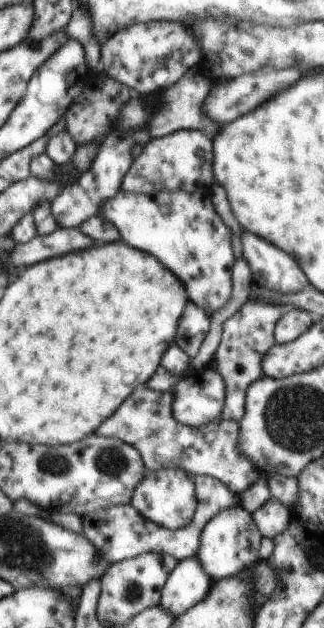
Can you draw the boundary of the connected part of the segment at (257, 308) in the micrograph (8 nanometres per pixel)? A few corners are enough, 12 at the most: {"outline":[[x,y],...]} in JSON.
{"outline":[[249,299],[224,321],[212,360],[221,422],[243,417],[286,309]]}

